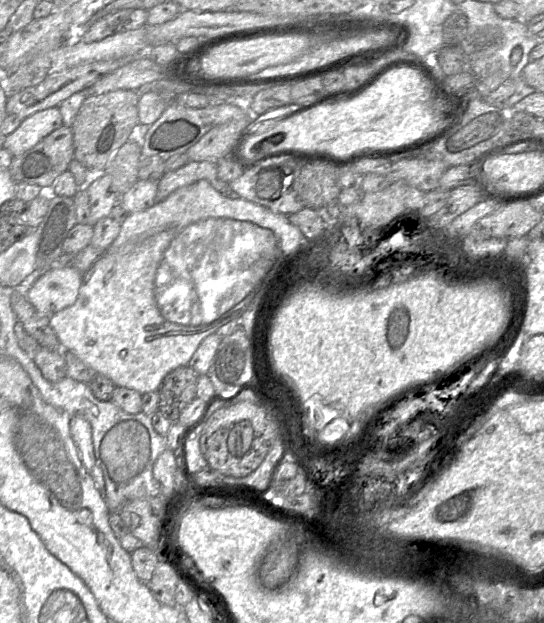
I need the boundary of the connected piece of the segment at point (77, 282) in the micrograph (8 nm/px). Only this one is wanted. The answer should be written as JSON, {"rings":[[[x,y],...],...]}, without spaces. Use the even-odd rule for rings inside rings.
{"rings":[[[73,266],[49,268],[30,284],[26,297],[39,313],[50,317],[75,303],[81,283],[82,273]]]}

